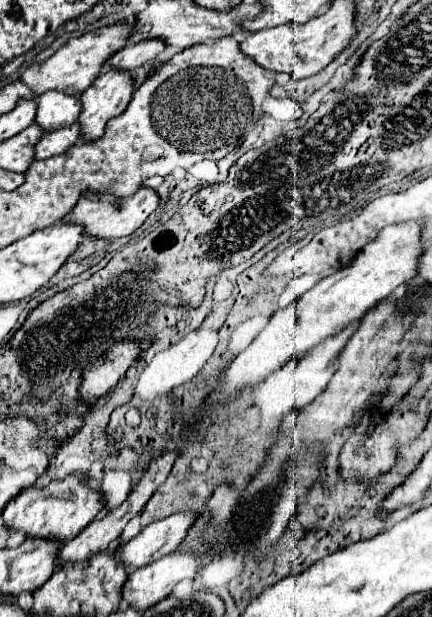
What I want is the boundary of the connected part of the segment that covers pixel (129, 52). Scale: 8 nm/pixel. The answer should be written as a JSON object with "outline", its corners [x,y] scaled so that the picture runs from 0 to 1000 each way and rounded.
{"outline":[[[338,63],[333,70],[315,70],[306,76],[287,76],[282,83],[269,83],[245,105],[259,112],[282,112],[282,115],[306,115],[333,102],[352,102],[352,96],[366,96],[366,89],[380,83],[380,70],[366,63]]]}

